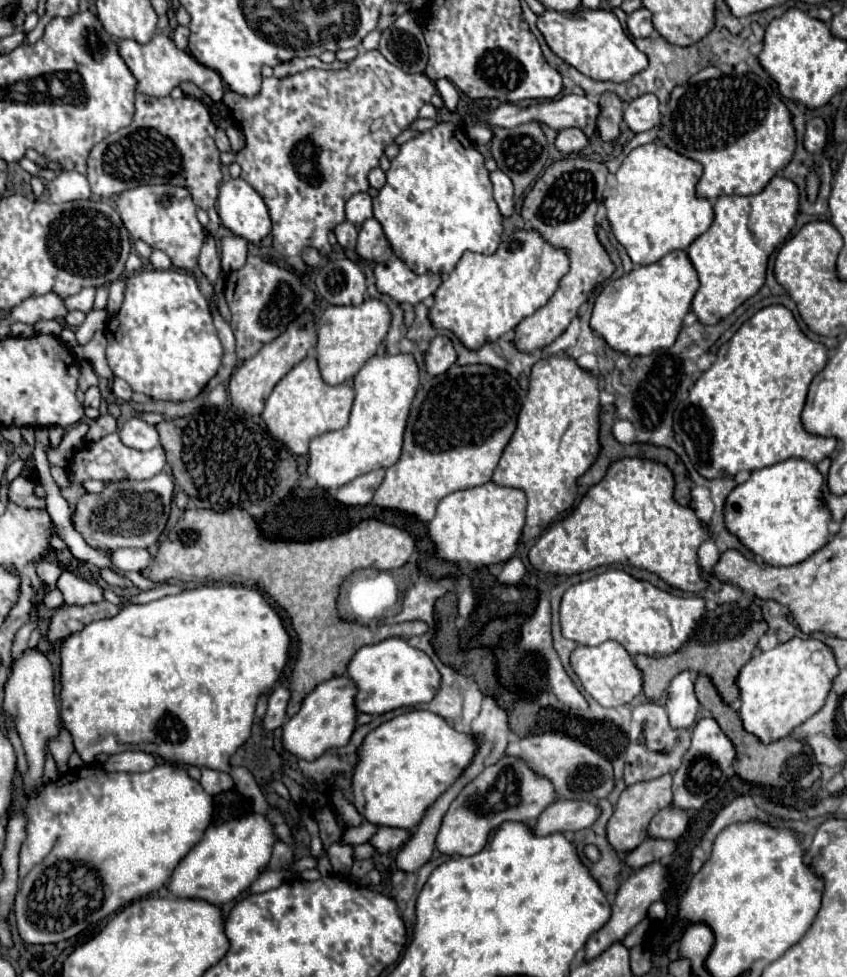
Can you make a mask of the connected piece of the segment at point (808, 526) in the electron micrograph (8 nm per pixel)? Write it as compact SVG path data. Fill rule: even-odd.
M787 459L771 467L763 467L753 471L751 477L737 485L727 501L725 501L725 527L731 535L735 535L753 555L759 555L767 565L783 567L783 565L797 565L811 557L817 549L821 549L829 539L829 511L821 507L821 485L823 477L817 467L803 459Z

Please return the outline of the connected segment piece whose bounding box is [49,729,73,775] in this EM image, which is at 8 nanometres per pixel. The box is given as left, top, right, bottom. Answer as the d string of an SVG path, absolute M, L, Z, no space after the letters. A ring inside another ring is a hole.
M61 729L61 737L57 737L59 741L55 741L53 745L49 745L51 749L51 755L57 763L57 773L65 773L69 769L67 761L69 761L69 755L73 751L73 745L71 745L71 737L69 737L69 731L67 729Z

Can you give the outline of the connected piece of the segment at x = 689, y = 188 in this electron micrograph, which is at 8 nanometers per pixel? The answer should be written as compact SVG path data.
M661 143L633 149L617 169L617 185L603 205L615 239L625 247L635 265L657 263L671 251L687 249L713 223L713 205L695 197L695 185L703 169L697 161L681 157Z

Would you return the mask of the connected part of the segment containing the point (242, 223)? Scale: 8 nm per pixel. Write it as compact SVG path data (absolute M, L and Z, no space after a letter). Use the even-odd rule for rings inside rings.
M229 179L219 187L217 213L221 223L249 243L259 243L271 233L269 211L261 195L243 179Z

